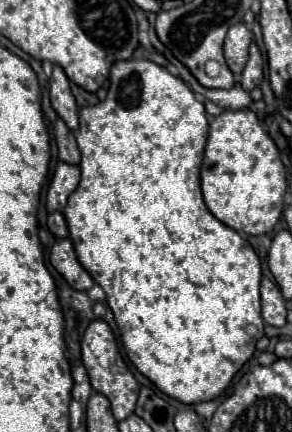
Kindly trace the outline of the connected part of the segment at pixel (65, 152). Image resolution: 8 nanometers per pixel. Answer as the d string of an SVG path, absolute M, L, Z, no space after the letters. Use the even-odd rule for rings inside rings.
M60 118L54 122L54 136L58 142L60 160L64 160L68 164L80 164L80 150L78 150L76 138L74 138L72 130Z

